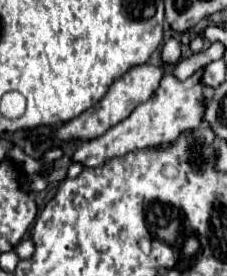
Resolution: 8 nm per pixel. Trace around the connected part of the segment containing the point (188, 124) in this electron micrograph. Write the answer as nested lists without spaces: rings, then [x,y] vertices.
[[[197,70],[191,78],[185,82],[177,80],[173,72],[165,72],[157,92],[145,102],[139,104],[125,120],[121,120],[117,126],[109,128],[103,136],[83,142],[75,152],[73,152],[73,162],[83,164],[85,168],[101,168],[111,158],[125,156],[133,150],[147,148],[147,146],[157,146],[161,142],[173,142],[179,138],[183,132],[191,132],[203,124],[203,110],[205,110],[205,94],[203,86],[199,84],[201,72]]]

